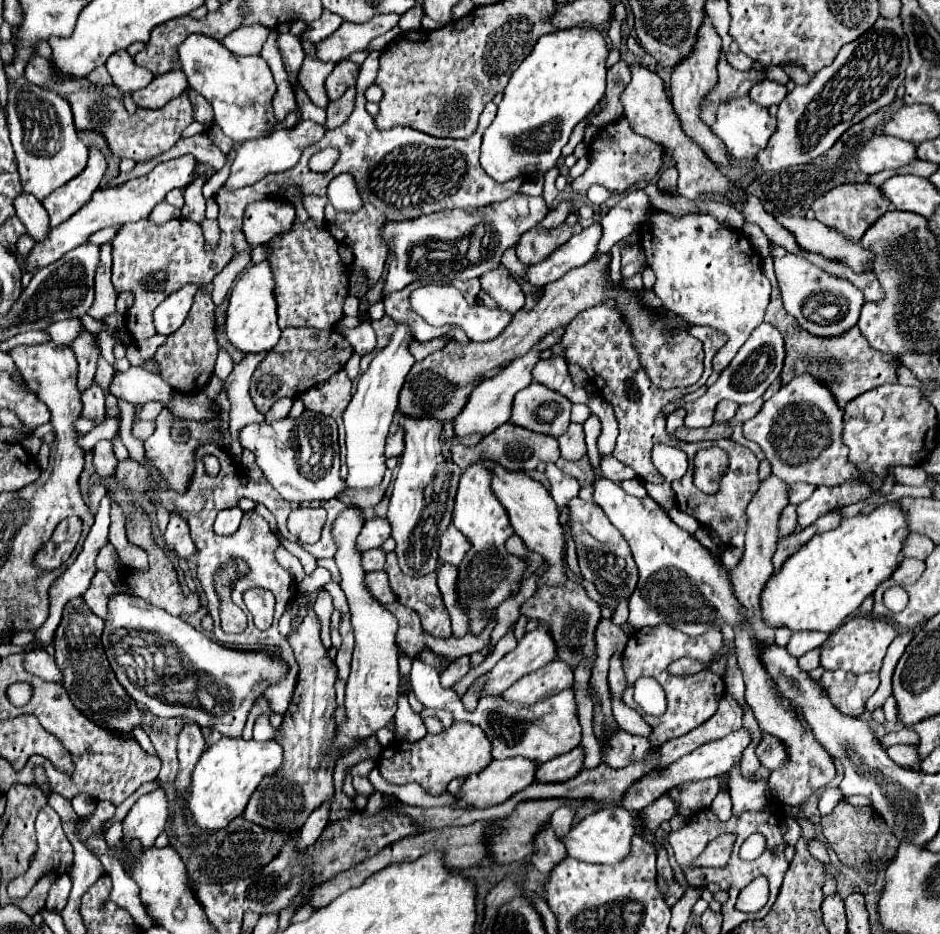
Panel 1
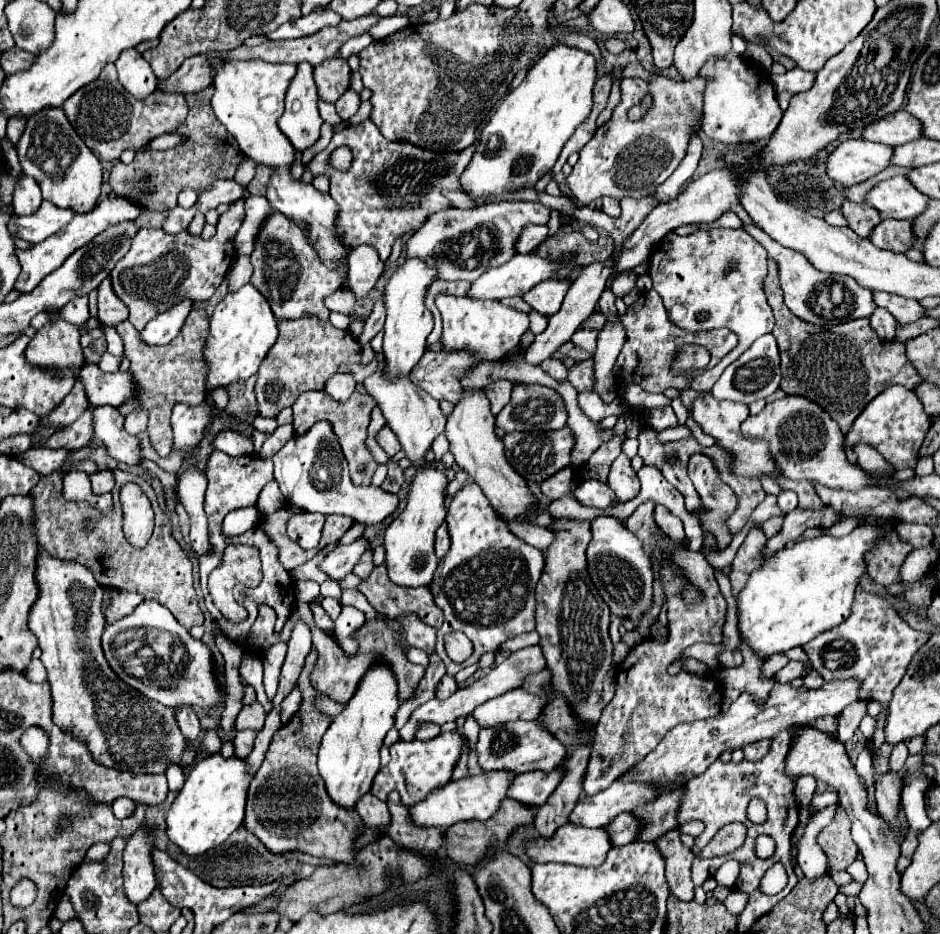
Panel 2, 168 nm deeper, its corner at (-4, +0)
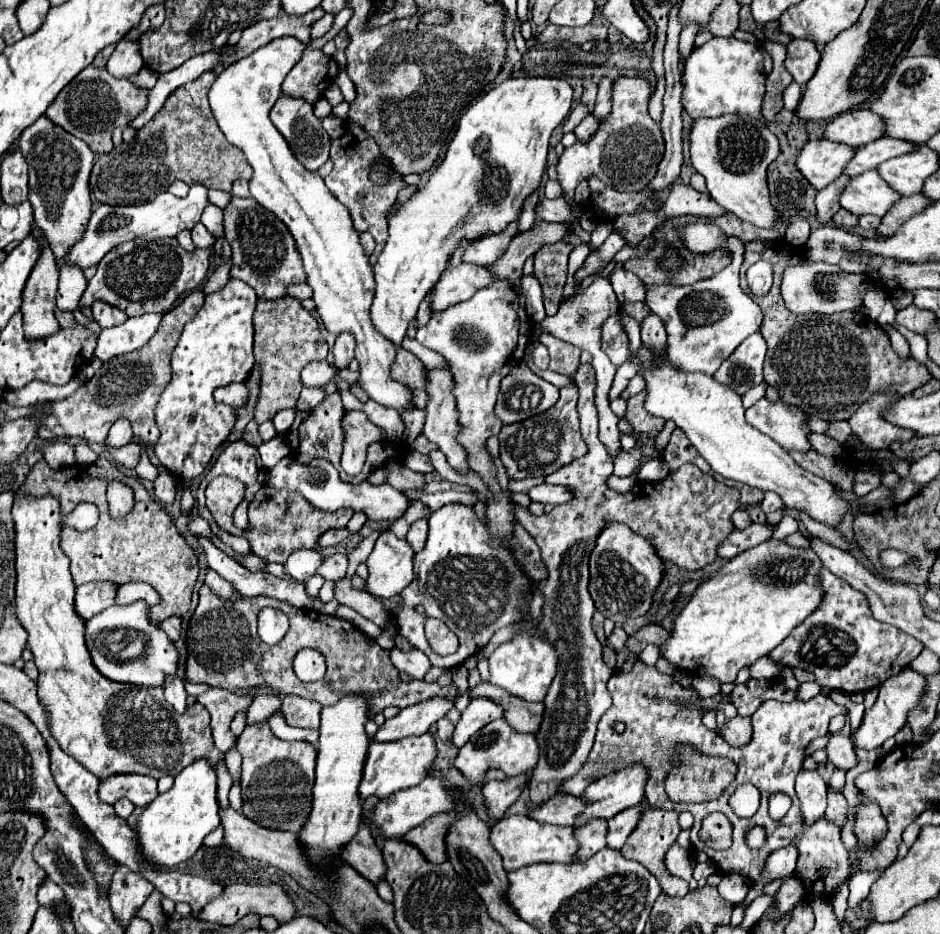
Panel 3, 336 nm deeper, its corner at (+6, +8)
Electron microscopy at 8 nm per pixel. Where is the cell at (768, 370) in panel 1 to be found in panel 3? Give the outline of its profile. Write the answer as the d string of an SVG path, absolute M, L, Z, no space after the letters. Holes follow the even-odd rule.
M759 332L751 334L715 372L721 384L731 386L735 392L745 394L749 388L763 382L763 358L767 344Z

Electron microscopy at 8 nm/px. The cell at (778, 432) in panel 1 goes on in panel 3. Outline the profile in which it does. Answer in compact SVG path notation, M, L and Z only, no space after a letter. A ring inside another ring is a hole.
M761 398L745 412L745 420L753 428L773 438L785 450L811 450L807 440L809 428L805 424L805 412L795 406L787 406L781 400L769 402L767 398Z

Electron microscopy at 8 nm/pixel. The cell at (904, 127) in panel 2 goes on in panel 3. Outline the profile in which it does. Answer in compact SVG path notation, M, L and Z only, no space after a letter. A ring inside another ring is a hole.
M857 108L829 120L823 130L823 138L857 148L861 144L877 140L881 132L883 132L883 122L873 112Z

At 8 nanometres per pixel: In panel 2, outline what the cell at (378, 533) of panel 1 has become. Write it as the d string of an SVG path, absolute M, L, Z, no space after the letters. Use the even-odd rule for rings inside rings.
M365 536L357 538L353 544L347 546L337 546L335 550L331 550L325 560L321 562L321 570L333 578L333 580L341 580L343 576L347 576L353 566L357 564L357 560L363 556L365 550L369 550L369 540Z

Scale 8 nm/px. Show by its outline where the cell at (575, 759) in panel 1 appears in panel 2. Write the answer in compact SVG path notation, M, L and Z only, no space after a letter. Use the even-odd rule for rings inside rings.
M555 768L551 772L525 772L515 776L507 796L539 808L547 802L551 792L555 792L559 780L563 780L563 768Z

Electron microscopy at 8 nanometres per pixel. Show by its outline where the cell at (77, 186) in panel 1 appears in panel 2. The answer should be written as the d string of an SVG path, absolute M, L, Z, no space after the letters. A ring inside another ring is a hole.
M45 200L33 216L27 216L27 218L21 216L17 220L17 232L13 236L19 236L31 244L37 244L47 236L59 232L63 226L67 226L73 216L75 212L71 208L59 208Z

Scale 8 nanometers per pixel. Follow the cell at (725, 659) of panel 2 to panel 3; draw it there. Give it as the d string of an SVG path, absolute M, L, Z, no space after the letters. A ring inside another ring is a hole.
M767 540L753 546L735 558L727 560L721 570L705 578L681 612L673 618L669 638L659 646L661 658L671 662L681 670L689 670L695 676L711 676L721 684L735 682L737 672L743 666L751 666L761 656L769 654L777 644L781 644L791 630L801 624L819 604L821 604L821 584L819 584L819 556L807 548L793 548L781 540Z

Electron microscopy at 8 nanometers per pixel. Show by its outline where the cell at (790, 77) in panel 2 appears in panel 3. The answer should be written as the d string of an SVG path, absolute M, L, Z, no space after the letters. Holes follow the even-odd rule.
M791 40L787 44L785 66L787 66L793 80L799 86L805 86L809 82L809 78L813 78L813 72L817 70L819 60L821 60L821 52L815 48L813 42L809 42L809 40Z

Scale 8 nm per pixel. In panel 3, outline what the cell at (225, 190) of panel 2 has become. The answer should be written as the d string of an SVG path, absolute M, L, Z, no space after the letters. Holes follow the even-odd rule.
M193 184L187 198L177 198L169 192L161 192L155 200L137 204L137 206L99 206L85 230L85 236L81 242L77 242L71 252L65 256L67 264L77 264L79 268L97 266L99 260L115 246L127 242L127 240L155 240L155 238L175 238L181 230L191 230L199 218L203 208L207 206L207 188L203 184Z

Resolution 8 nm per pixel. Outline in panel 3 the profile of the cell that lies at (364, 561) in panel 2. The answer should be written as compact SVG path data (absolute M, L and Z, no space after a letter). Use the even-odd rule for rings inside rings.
M333 554L329 558L323 560L321 568L319 568L319 576L323 576L325 580L339 580L345 576L345 570L347 570L347 556L345 554Z

